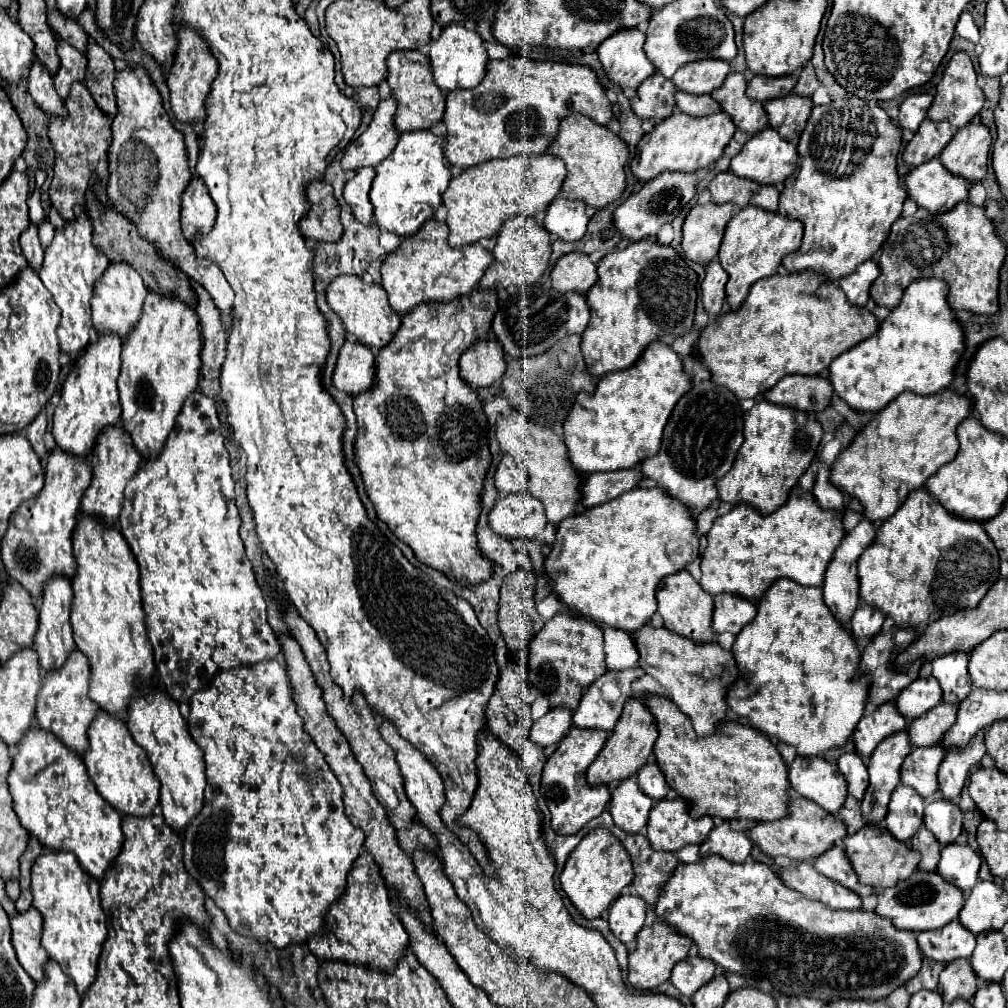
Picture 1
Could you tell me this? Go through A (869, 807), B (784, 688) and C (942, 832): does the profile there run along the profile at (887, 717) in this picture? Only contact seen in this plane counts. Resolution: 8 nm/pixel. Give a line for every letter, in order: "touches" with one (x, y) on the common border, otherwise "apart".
A: touches (882, 741)
B: touches (857, 723)
C: apart

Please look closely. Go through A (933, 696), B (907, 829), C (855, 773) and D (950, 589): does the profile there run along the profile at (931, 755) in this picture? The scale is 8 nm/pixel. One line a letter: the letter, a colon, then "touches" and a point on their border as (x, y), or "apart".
A: apart
B: touches (912, 789)
C: apart
D: apart

